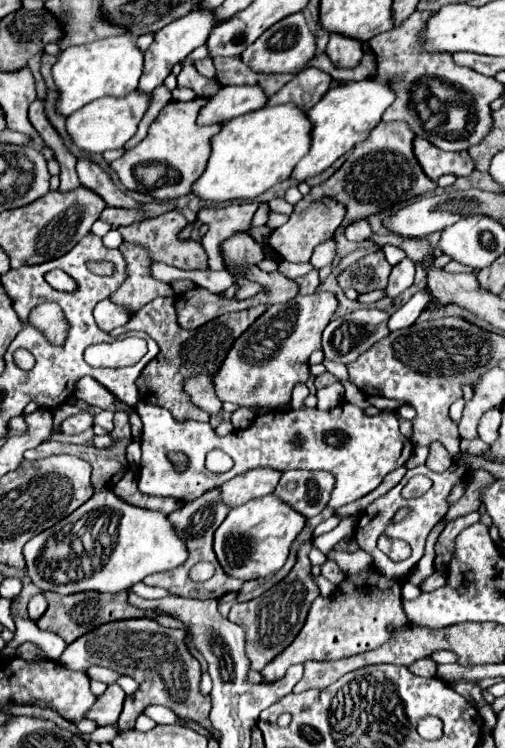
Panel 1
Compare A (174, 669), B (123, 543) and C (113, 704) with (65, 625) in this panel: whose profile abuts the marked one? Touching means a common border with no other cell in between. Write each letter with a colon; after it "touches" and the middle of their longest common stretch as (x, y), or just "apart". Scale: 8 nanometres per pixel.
A: touches (108, 622)
B: touches (84, 591)
C: apart

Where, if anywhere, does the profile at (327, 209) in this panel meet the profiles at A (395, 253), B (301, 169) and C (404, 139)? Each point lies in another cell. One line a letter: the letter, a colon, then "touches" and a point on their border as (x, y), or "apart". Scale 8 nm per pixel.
A: apart
B: apart
C: touches (323, 199)

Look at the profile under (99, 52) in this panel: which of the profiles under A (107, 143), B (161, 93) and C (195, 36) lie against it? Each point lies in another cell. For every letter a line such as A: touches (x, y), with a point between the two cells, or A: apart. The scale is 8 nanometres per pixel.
A: touches (97, 99)
B: apart
C: touches (142, 71)

